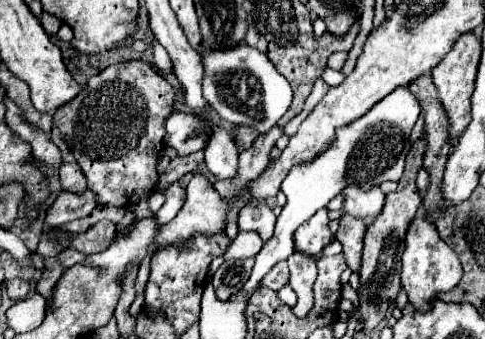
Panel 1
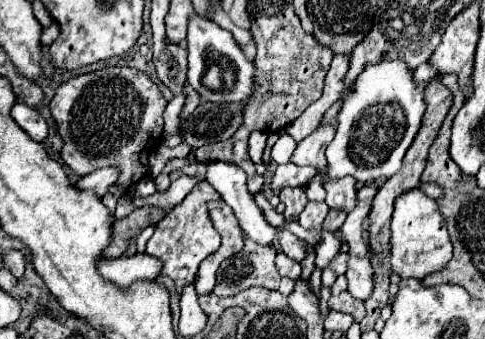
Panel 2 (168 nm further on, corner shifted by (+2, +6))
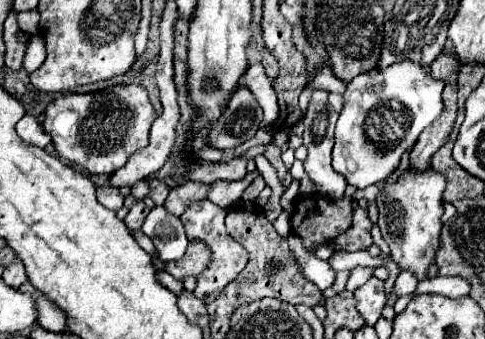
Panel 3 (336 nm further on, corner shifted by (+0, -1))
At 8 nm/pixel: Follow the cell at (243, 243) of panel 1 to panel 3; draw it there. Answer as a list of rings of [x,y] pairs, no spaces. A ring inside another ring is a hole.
[[[201,201],[201,203],[193,203],[183,215],[181,221],[185,225],[185,233],[189,241],[203,241],[209,249],[211,249],[211,261],[207,263],[205,271],[201,271],[197,275],[197,285],[193,289],[193,295],[197,299],[201,299],[203,303],[211,303],[213,299],[217,299],[217,295],[239,275],[239,271],[247,265],[247,251],[227,233],[225,229],[225,215],[227,211],[217,207],[211,201]]]

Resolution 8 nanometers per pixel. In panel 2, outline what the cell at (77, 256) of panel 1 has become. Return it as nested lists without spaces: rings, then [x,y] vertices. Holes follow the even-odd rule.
[[[135,254],[131,258],[103,258],[97,268],[105,280],[127,290],[129,284],[137,280],[155,280],[161,270],[161,262],[147,254]]]

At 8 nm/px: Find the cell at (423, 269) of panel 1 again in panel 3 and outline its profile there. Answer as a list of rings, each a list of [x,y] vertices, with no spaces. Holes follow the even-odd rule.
[[[405,169],[387,189],[381,189],[375,197],[375,205],[379,209],[379,229],[391,249],[395,263],[399,265],[399,269],[413,271],[419,277],[419,281],[427,277],[427,267],[429,263],[433,263],[435,251],[439,247],[443,191],[445,175],[433,169],[425,171]]]

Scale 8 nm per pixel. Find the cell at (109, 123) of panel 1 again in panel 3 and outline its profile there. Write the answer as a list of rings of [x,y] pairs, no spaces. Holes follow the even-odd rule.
[[[117,85],[107,91],[87,95],[59,95],[45,109],[43,131],[51,135],[57,153],[63,159],[85,169],[89,175],[111,175],[127,159],[147,145],[149,129],[157,113],[141,85]]]

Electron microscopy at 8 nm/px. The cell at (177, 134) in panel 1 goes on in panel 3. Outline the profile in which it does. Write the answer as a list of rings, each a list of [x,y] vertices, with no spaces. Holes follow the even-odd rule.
[[[239,85],[221,119],[213,123],[209,133],[209,145],[223,151],[233,149],[251,139],[257,133],[261,121],[263,109],[257,103],[255,95],[247,87]]]

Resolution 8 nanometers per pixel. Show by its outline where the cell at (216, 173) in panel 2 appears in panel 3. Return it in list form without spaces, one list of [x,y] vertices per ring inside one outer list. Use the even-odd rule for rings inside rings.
[[[301,245],[301,249],[291,249],[291,251],[293,251],[295,259],[299,261],[303,275],[309,281],[313,281],[321,291],[329,289],[335,283],[335,271],[329,267],[327,261],[321,261],[315,253],[309,253],[303,245]]]

